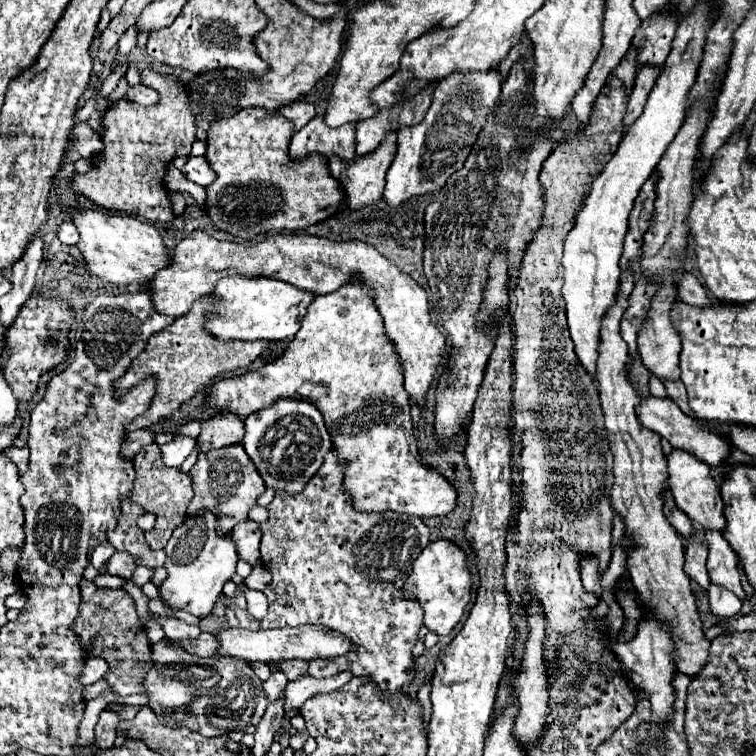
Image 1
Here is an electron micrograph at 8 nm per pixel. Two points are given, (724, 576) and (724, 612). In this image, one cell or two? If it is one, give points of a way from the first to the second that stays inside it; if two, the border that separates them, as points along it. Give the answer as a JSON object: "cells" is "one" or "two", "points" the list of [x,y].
{"cells":"two","points":[[710,582],[719,584],[719,586],[725,587],[727,588],[727,590],[734,592],[734,595],[737,595],[738,599],[741,599],[742,601]]}

